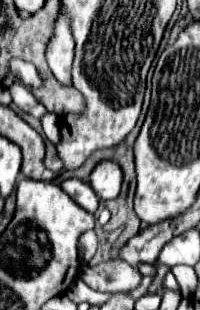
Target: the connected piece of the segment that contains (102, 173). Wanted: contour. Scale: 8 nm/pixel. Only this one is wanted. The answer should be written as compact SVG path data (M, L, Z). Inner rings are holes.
M104 160L90 174L90 186L102 200L114 200L120 194L122 186L122 170L116 162Z

